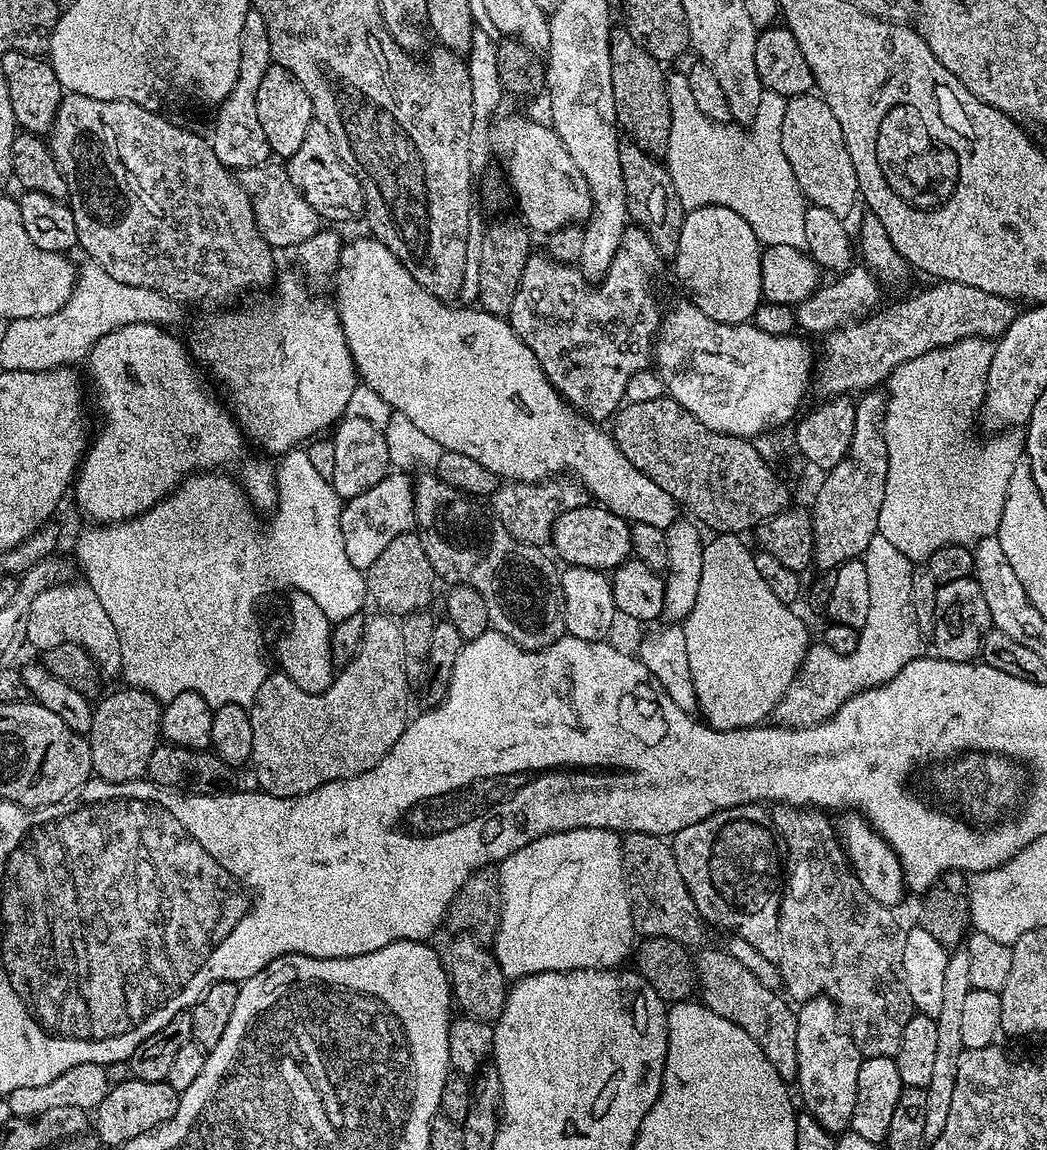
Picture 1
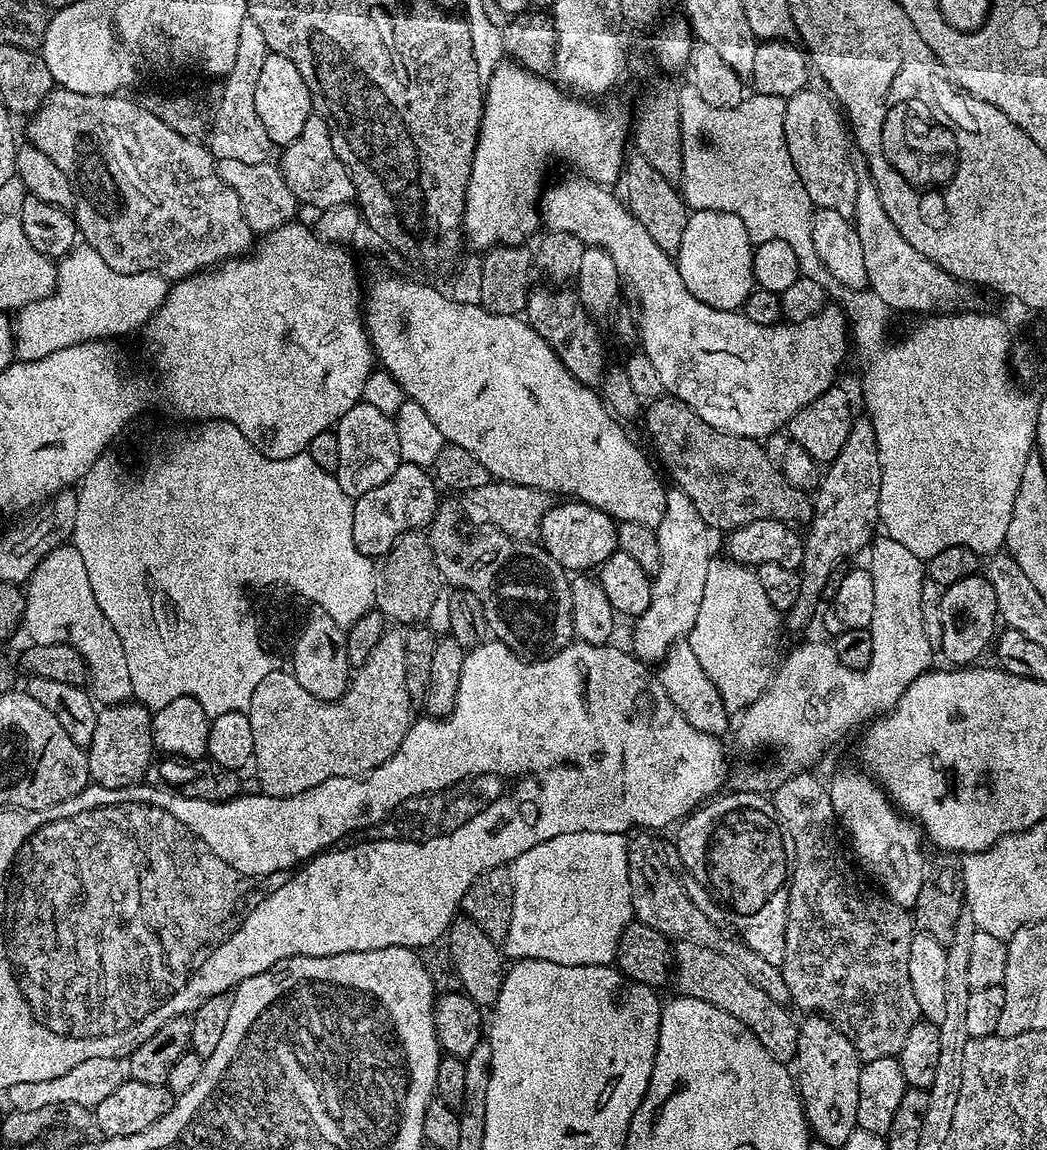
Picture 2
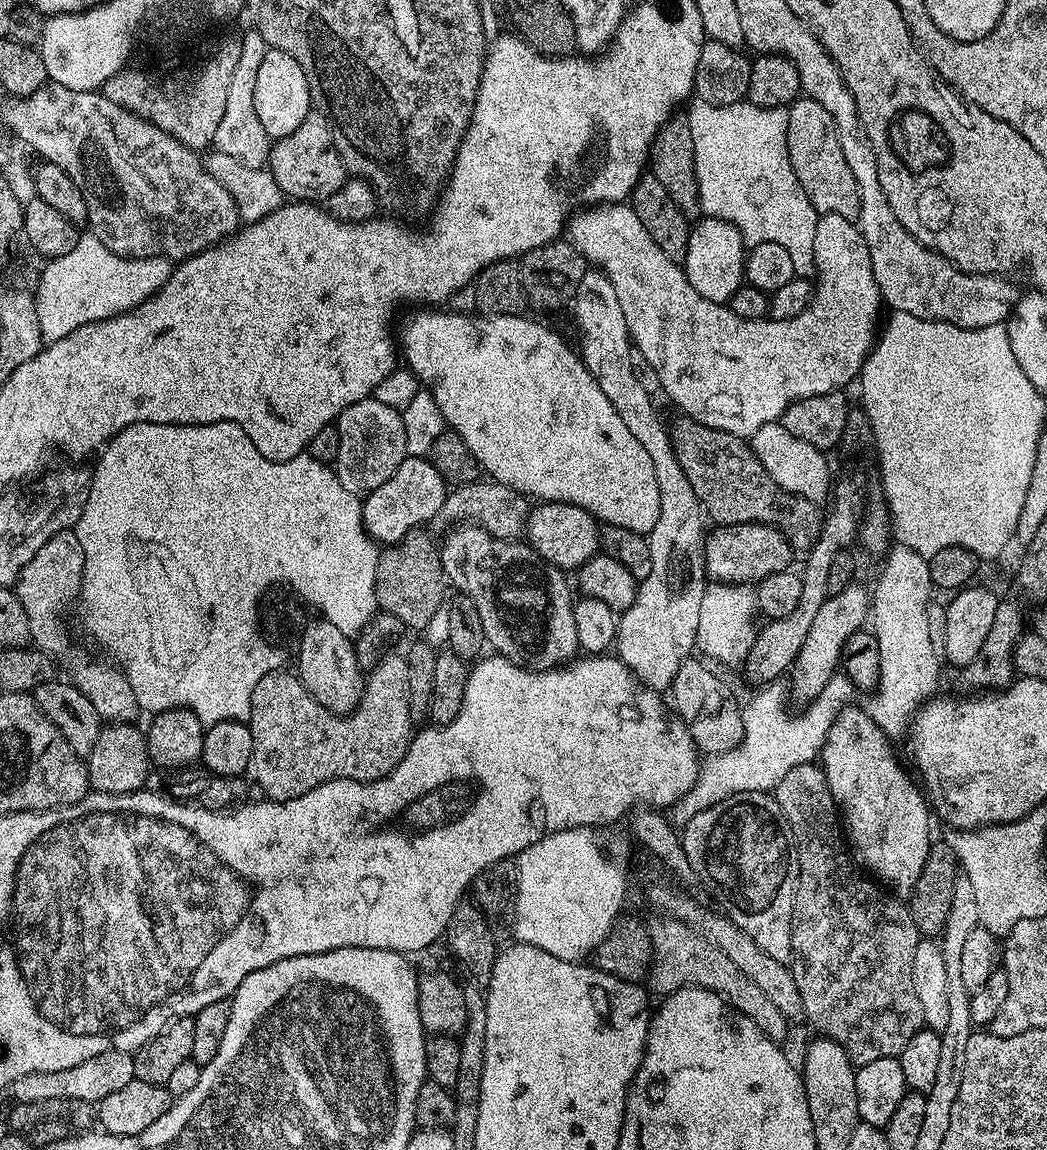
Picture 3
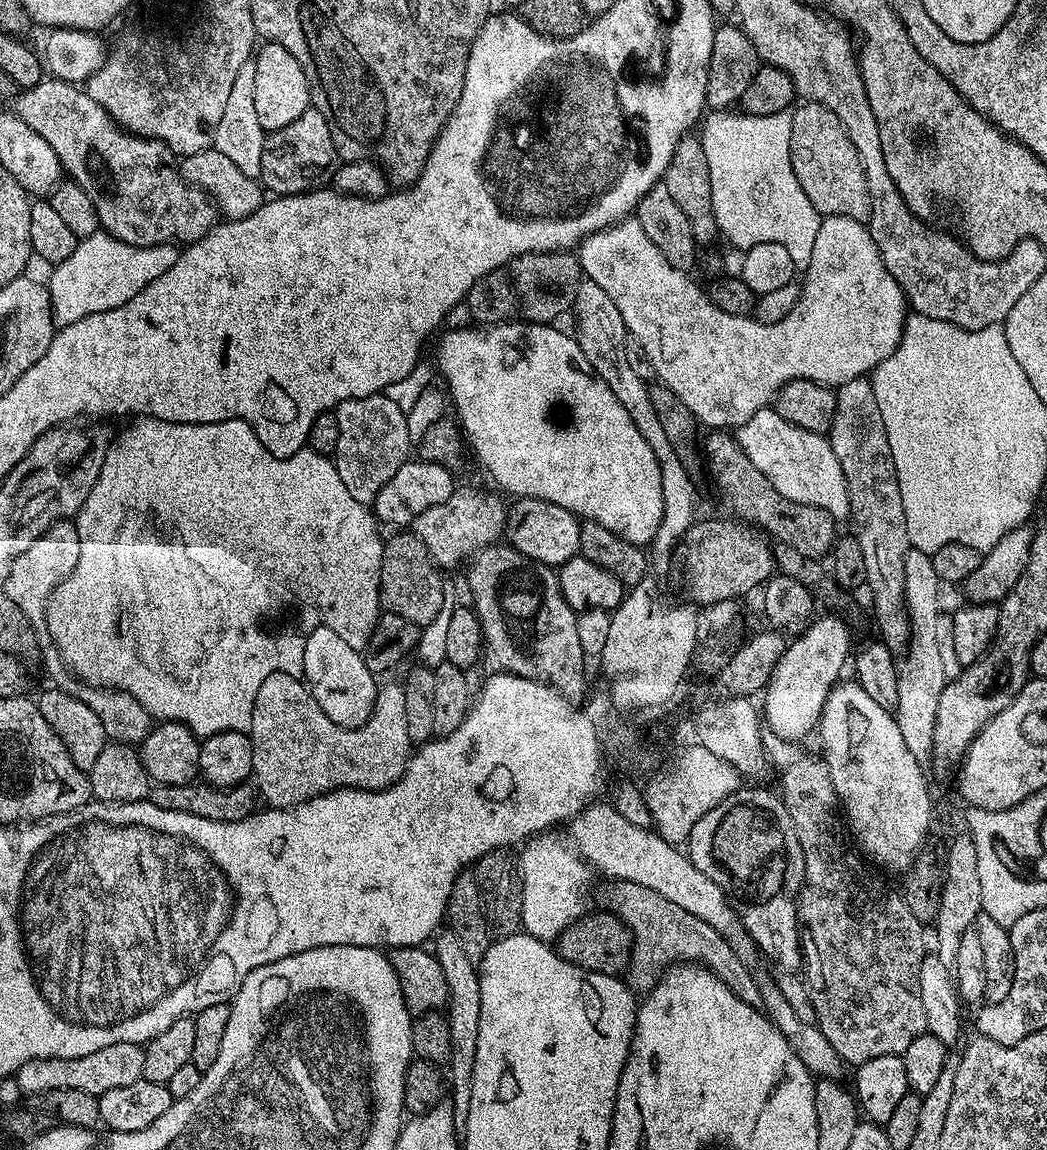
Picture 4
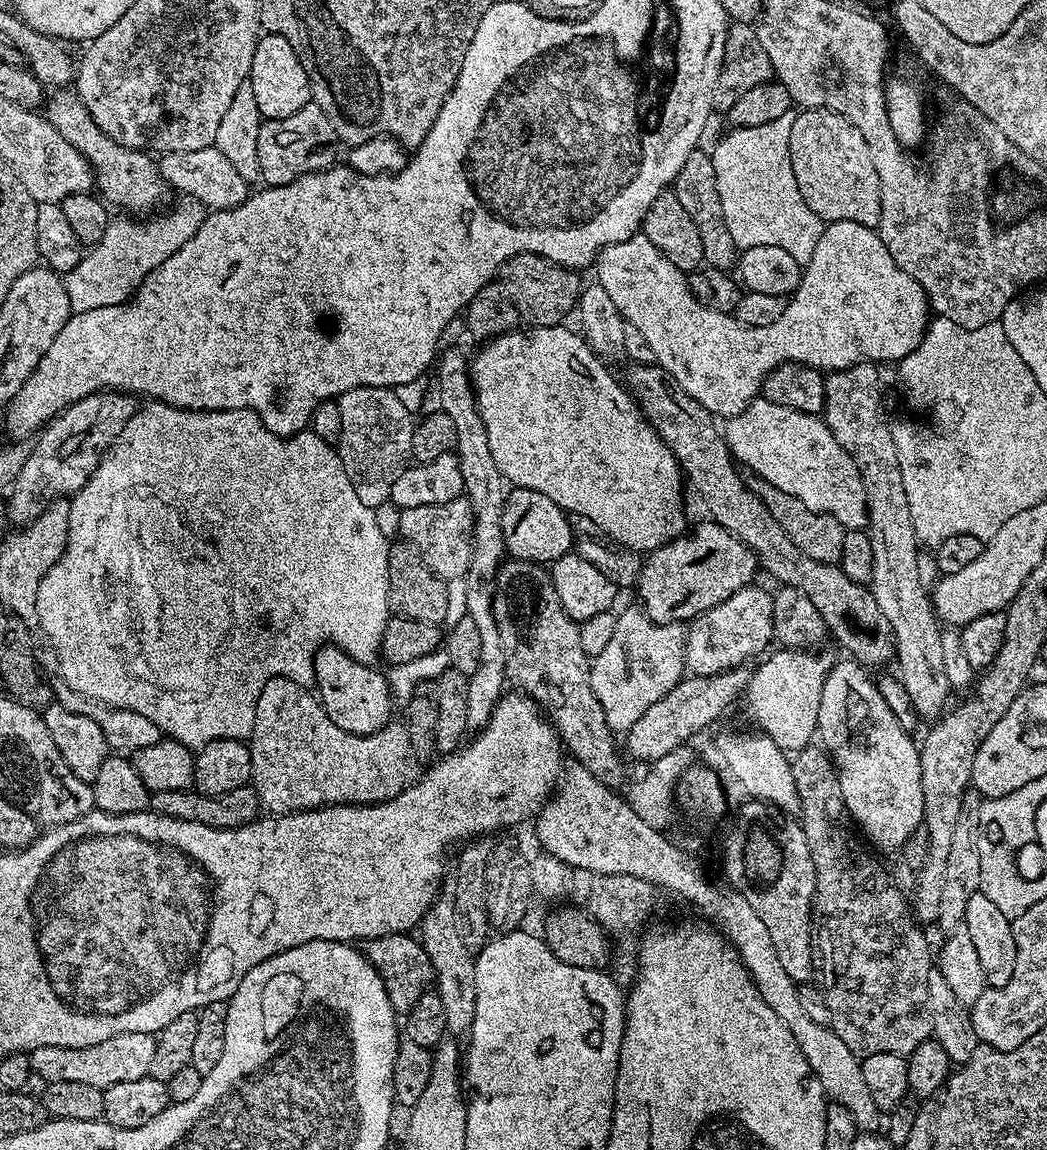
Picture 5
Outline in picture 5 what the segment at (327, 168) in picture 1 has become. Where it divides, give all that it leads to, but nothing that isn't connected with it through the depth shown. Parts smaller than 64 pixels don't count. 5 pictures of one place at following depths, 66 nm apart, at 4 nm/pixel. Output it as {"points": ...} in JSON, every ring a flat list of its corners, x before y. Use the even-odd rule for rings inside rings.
{"points":[[314,102,302,106,302,110,290,114,290,118,264,120,258,130,258,166,260,180,265,185,289,184,307,172,321,172,337,163,338,137,326,110]]}

